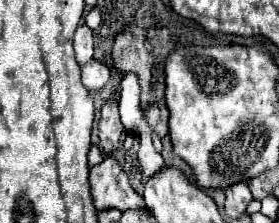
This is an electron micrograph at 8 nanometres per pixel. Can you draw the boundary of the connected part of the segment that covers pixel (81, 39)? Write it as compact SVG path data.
M81 24L75 32L75 58L79 64L85 64L93 58L93 32L89 26Z

